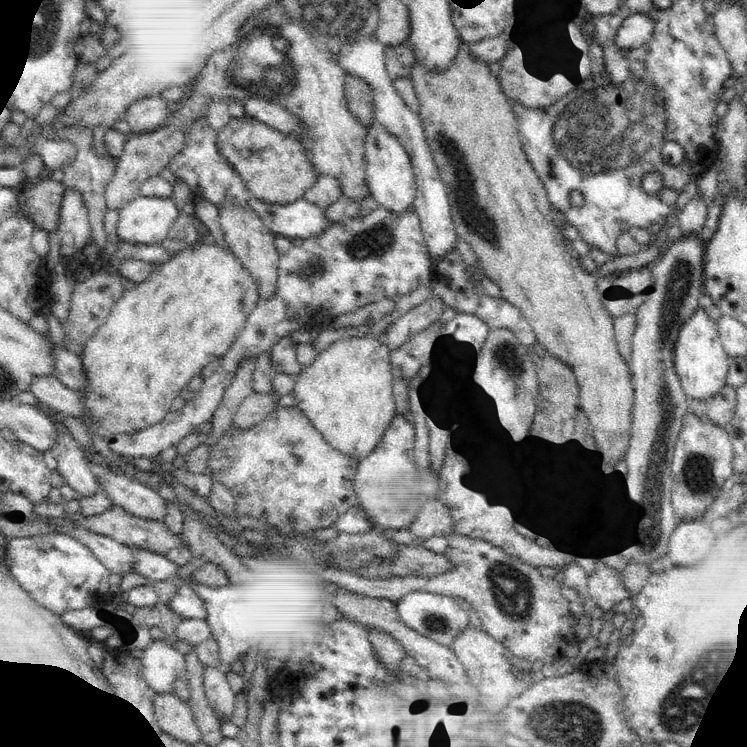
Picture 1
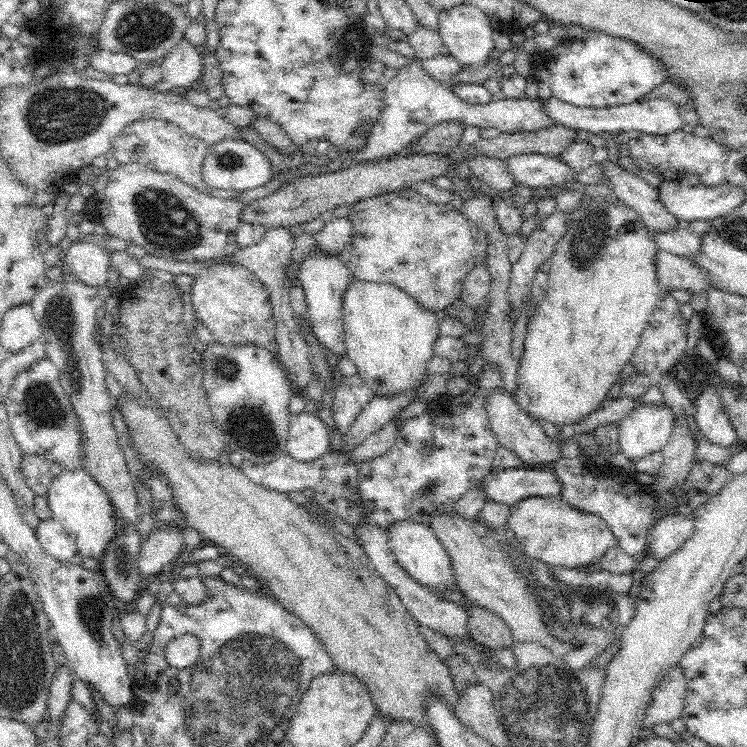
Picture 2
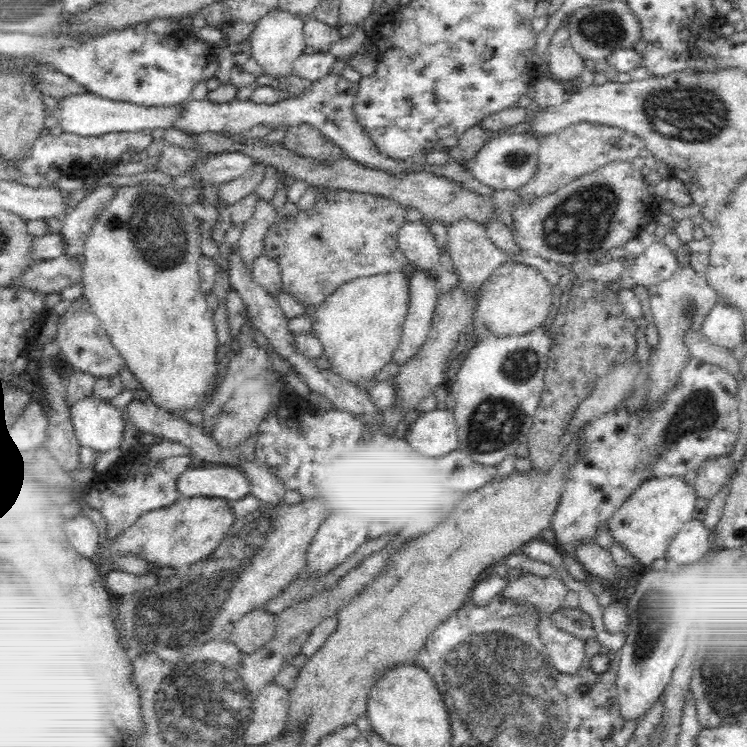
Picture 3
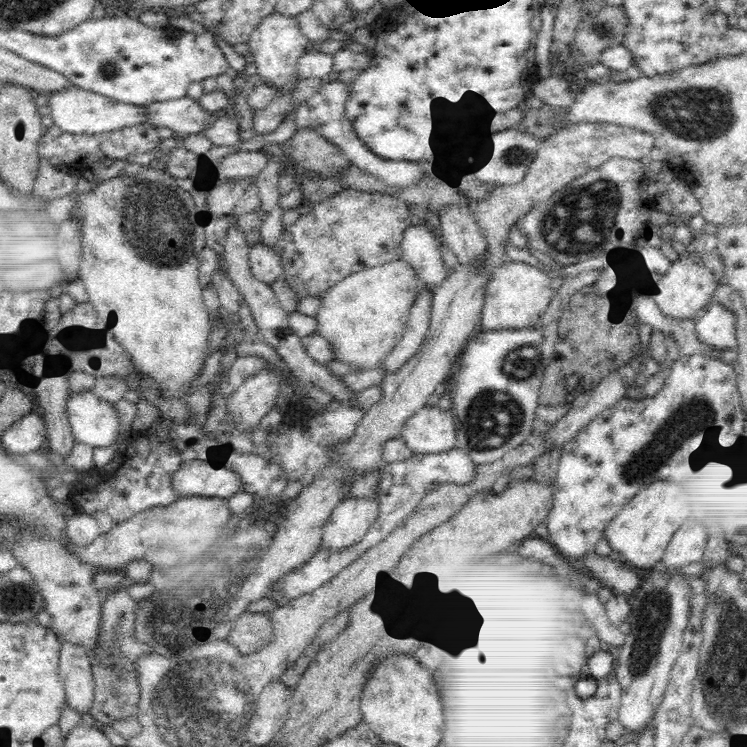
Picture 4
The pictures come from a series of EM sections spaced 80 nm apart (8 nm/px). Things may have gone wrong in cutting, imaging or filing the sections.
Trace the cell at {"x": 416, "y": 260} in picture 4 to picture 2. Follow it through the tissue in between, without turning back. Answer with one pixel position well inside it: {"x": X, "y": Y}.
{"x": 337, "y": 233}

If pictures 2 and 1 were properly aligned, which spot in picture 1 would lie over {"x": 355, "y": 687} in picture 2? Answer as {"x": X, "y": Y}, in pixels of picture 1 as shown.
{"x": 504, "y": 88}

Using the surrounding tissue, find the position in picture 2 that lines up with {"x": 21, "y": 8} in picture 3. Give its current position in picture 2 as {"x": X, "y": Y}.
{"x": 725, "y": 8}

